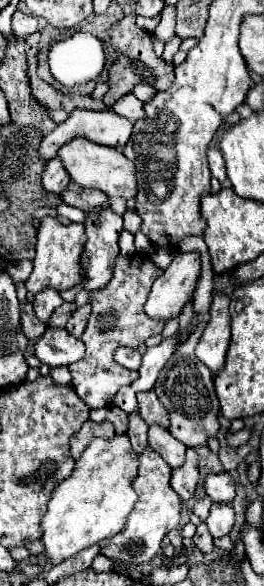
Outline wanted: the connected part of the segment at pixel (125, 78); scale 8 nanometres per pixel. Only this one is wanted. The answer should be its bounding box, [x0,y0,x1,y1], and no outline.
[105,16,173,104]

